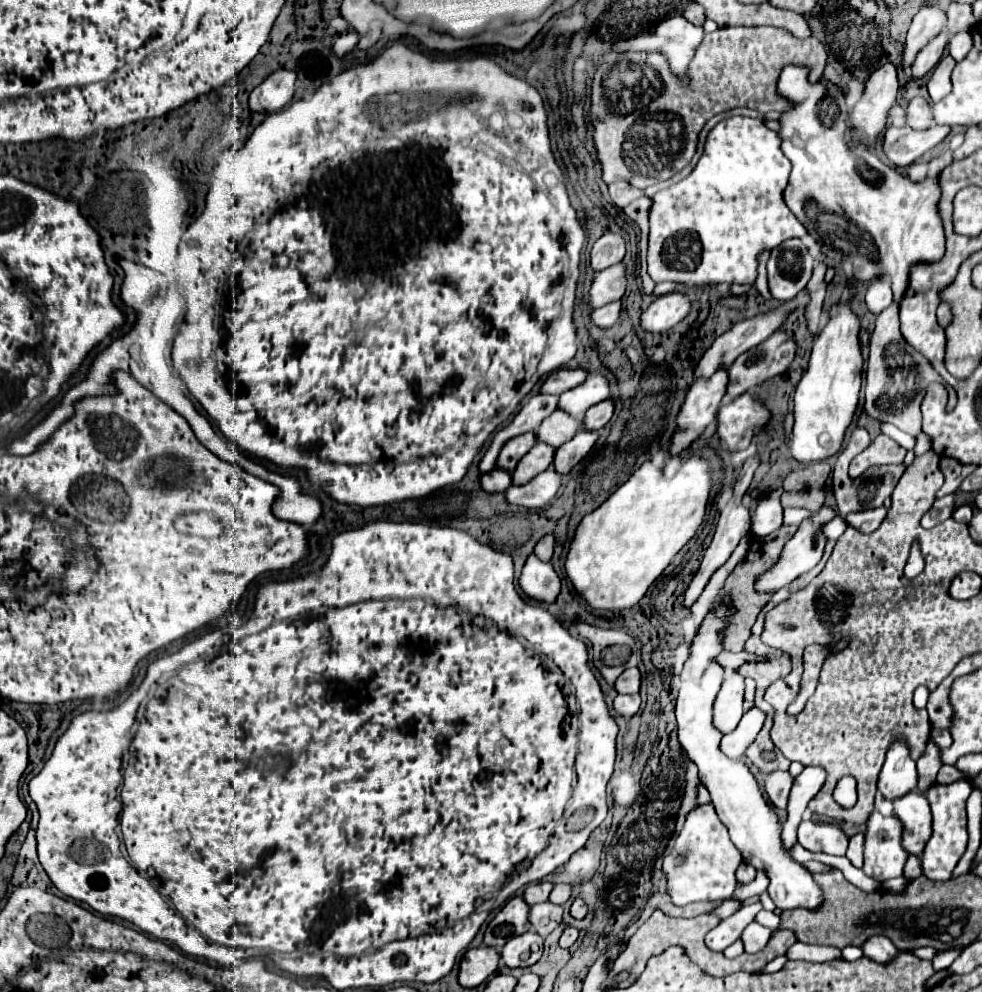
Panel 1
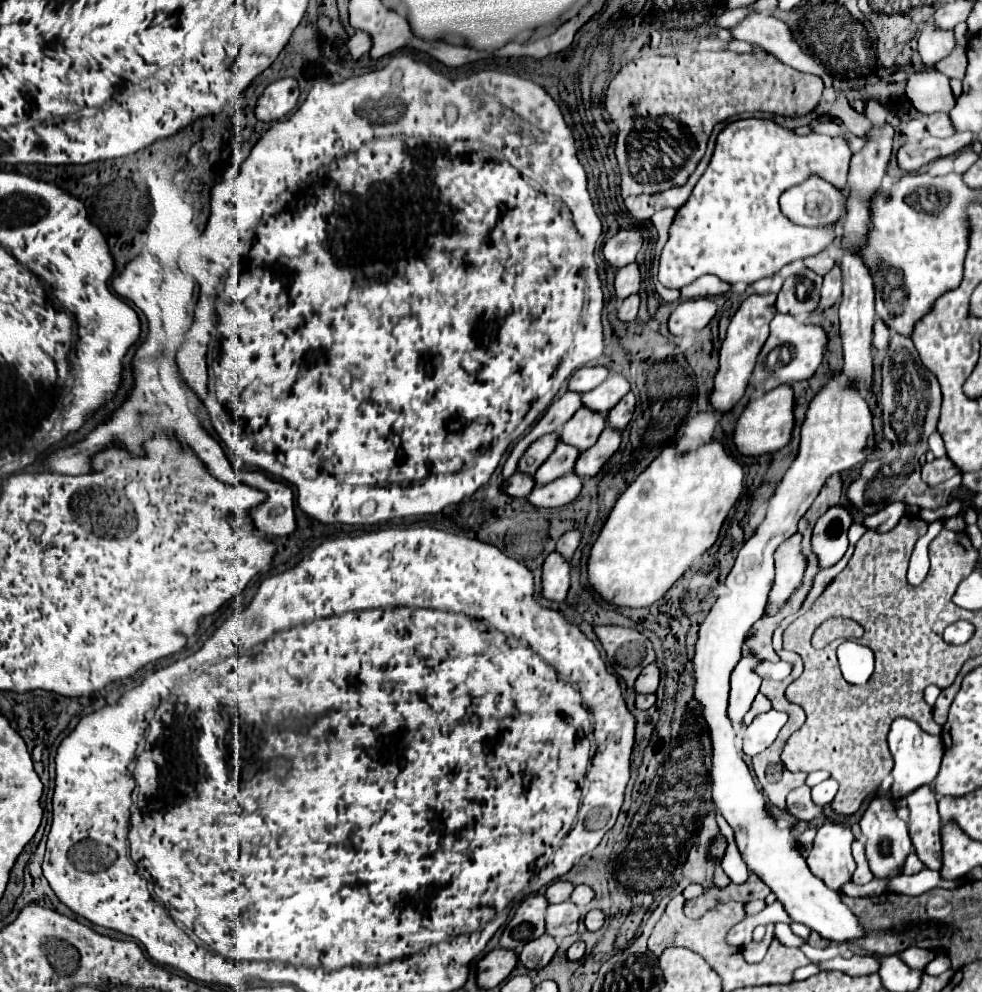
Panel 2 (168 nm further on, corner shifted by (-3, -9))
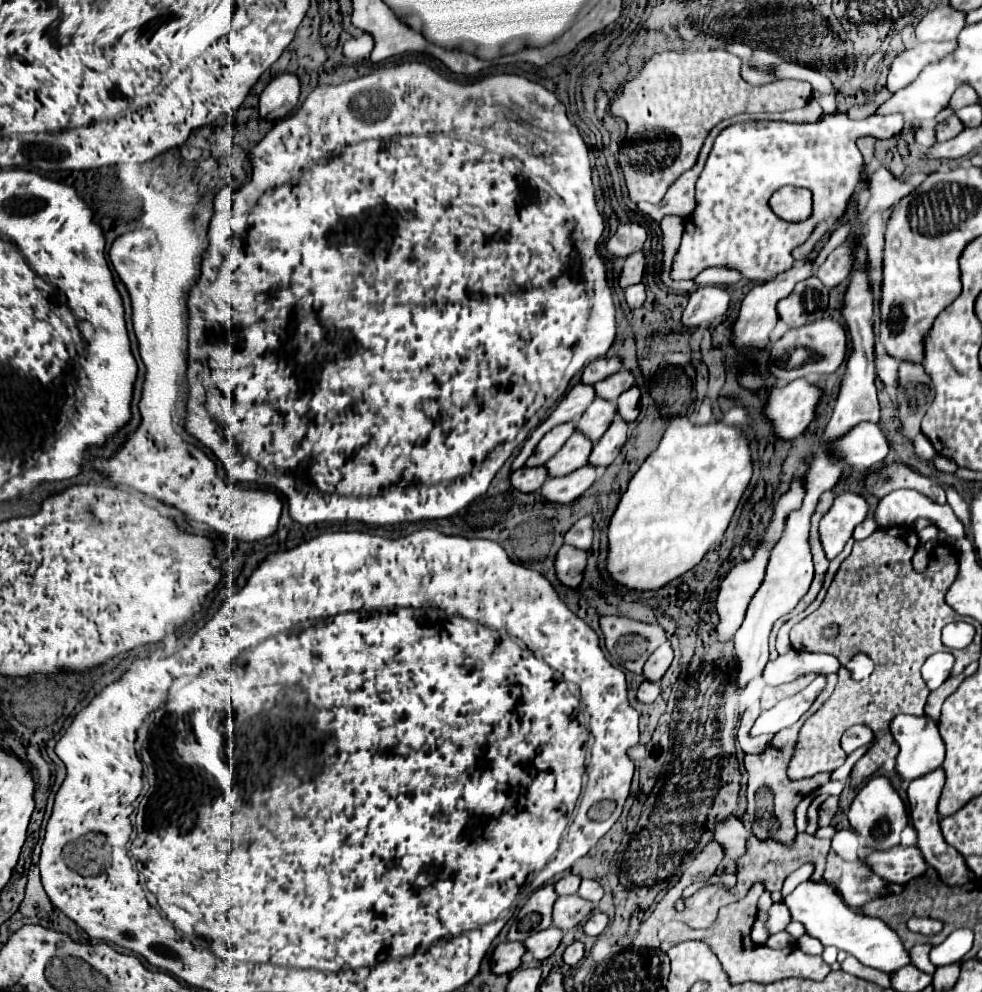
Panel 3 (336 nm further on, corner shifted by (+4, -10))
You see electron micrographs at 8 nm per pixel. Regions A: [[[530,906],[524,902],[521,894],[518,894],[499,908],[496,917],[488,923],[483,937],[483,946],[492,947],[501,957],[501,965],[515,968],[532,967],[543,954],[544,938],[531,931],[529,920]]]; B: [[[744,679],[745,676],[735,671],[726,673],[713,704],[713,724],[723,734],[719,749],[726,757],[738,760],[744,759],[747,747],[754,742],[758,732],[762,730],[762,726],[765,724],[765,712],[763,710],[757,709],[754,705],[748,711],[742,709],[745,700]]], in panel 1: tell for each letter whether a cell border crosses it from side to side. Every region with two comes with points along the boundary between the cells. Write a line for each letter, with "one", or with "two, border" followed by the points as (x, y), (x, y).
A: two, border (530, 931), (527, 930), (512, 936), (499, 951)
B: two, border (745, 711), (735, 727), (730, 732), (723, 734)

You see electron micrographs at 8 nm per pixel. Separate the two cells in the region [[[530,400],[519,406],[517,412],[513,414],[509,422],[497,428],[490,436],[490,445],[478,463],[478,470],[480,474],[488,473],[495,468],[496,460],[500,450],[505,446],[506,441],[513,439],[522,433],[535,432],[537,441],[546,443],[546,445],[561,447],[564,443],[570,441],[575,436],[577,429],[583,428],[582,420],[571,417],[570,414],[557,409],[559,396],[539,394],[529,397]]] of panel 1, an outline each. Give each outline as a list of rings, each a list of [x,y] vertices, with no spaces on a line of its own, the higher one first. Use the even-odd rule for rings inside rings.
[[[539,394],[529,397],[530,400],[519,406],[509,422],[497,428],[490,436],[490,445],[478,463],[480,474],[488,473],[495,468],[500,450],[506,441],[522,433],[536,432],[542,420],[557,410],[559,396]]]
[[[557,409],[546,417],[546,420],[542,420],[535,436],[537,441],[557,448],[573,439],[577,429],[580,428],[583,428],[581,419],[571,417],[570,414]]]

